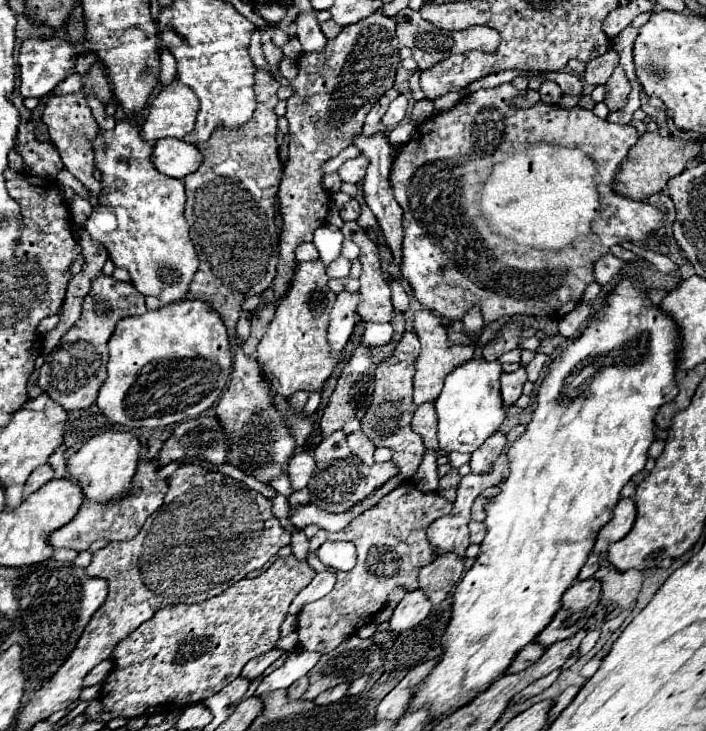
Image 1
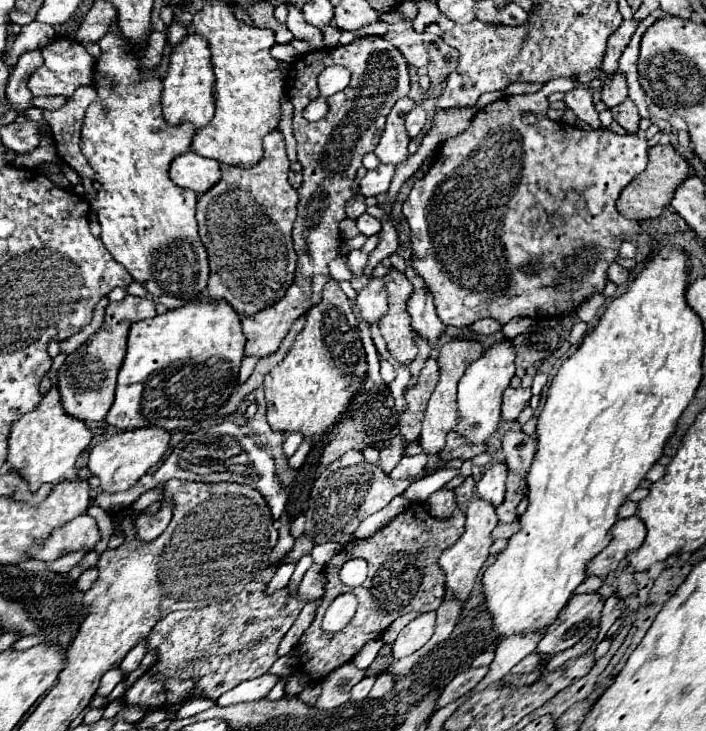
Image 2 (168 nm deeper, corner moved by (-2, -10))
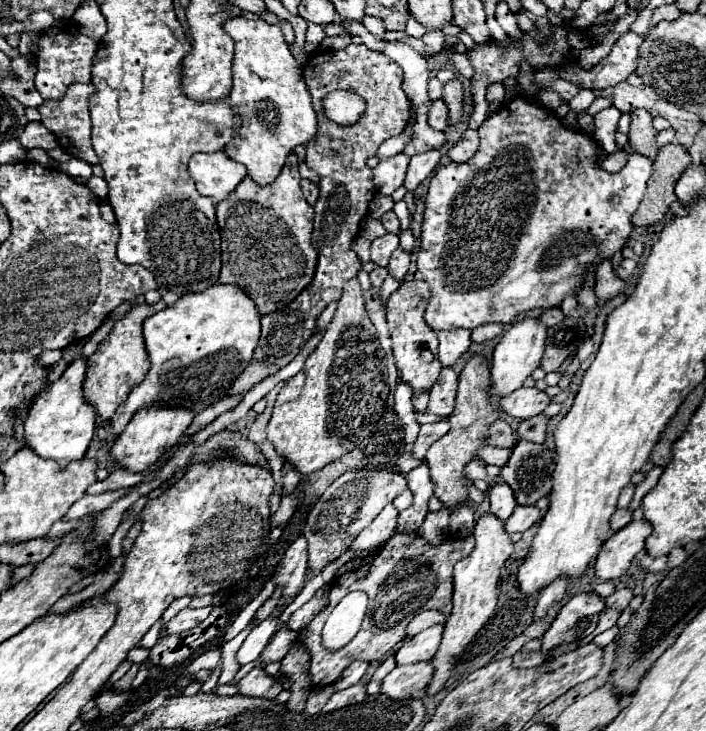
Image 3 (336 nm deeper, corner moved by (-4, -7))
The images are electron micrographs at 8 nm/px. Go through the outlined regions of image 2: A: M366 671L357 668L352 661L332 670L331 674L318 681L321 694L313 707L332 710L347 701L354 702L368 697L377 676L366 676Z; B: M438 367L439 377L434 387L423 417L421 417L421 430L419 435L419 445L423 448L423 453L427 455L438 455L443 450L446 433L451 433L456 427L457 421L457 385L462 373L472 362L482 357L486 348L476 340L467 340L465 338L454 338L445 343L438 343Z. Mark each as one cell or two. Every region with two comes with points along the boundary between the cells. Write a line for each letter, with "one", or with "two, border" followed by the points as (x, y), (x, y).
A: two, border (366, 677), (362, 678), (350, 689), (348, 693), (349, 700)
B: one

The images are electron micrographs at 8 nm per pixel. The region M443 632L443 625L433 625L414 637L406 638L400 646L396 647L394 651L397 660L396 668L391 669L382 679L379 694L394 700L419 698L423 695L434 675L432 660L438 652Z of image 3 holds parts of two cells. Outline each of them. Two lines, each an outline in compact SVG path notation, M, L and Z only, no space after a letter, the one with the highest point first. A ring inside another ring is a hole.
M433 625L414 637L406 638L394 651L397 664L409 665L433 660L438 652L443 632L443 625Z
M432 660L409 665L397 664L382 679L379 694L394 700L419 698L427 690L433 675Z

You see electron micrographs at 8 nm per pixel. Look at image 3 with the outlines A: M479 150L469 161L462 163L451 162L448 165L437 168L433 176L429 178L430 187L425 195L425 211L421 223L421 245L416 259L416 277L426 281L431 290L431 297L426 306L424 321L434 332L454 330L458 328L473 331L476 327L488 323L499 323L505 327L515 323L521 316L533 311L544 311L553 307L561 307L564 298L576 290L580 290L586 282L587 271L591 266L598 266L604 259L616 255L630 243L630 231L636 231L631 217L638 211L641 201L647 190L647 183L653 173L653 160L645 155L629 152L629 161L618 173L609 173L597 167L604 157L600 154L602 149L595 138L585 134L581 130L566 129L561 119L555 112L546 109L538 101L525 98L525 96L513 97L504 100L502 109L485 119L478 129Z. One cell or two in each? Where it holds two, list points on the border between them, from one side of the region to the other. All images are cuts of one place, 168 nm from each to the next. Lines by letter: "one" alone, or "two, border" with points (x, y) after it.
A: one

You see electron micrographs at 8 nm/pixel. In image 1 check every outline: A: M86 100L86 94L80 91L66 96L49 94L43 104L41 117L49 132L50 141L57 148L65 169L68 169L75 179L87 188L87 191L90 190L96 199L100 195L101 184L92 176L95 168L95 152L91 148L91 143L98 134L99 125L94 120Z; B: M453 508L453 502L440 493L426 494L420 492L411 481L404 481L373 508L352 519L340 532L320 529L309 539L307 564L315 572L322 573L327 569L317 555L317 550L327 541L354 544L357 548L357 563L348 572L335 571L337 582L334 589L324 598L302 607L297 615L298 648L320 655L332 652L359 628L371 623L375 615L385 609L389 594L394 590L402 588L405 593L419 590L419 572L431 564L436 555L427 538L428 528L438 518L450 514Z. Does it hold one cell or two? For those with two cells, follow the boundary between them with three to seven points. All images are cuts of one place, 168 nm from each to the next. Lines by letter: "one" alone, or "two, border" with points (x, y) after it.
A: one
B: one

